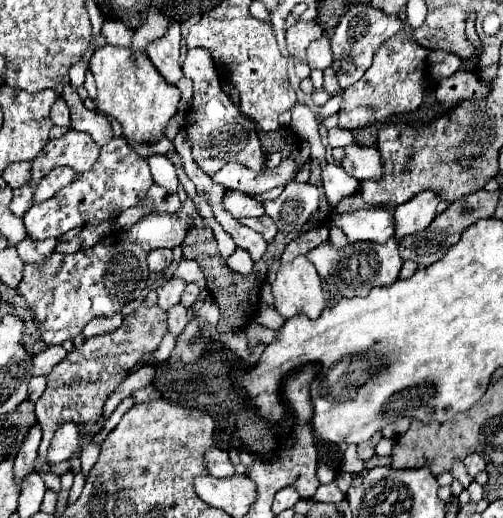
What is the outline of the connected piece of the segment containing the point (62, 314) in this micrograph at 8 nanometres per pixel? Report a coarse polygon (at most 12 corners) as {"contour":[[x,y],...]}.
{"contour":[[148,214],[88,250],[24,264],[16,290],[46,344],[136,300],[154,248],[196,216]]}

